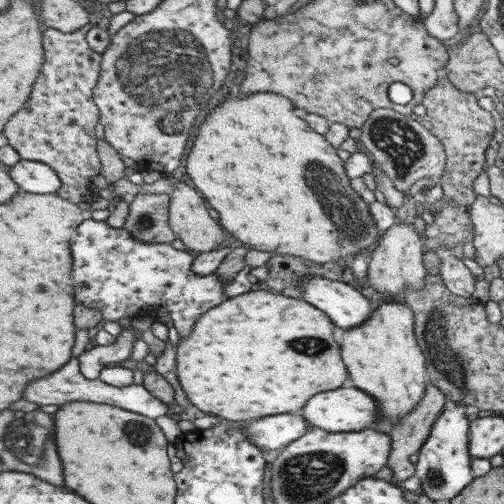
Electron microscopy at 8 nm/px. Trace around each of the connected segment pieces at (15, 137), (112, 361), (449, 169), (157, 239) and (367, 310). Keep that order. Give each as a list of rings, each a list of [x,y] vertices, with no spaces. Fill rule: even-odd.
[[[86,26],[77,32],[65,33],[48,27],[44,31],[46,60],[32,98],[3,132],[23,159],[51,165],[64,182],[57,194],[76,205],[89,192],[91,178],[102,172],[95,134],[102,114],[96,103],[95,88],[100,83],[103,54],[89,48],[85,40],[88,29]]]
[[[122,328],[117,341],[111,345],[91,347],[82,352],[78,359],[81,363],[81,371],[85,377],[93,380],[99,378],[101,371],[106,366],[111,366],[127,361],[127,358],[131,356],[133,348],[135,348],[135,342],[139,340],[137,336],[137,329]]]
[[[444,75],[439,76],[435,84],[423,94],[421,103],[425,107],[425,114],[419,117],[419,121],[439,139],[446,156],[443,166],[445,174],[442,177],[445,188],[441,199],[428,205],[432,215],[447,202],[453,202],[461,208],[469,208],[475,198],[472,181],[484,166],[485,150],[495,134],[495,122],[491,114],[477,105],[477,99],[477,94],[460,91]]]
[[[137,193],[123,227],[147,244],[171,243],[177,238],[170,220],[171,194]]]
[[[305,276],[299,287],[303,299],[324,312],[336,331],[359,326],[371,314],[370,301],[348,283],[323,276]]]

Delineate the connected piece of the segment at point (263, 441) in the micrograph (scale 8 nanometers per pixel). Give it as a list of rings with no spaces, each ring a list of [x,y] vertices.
[[[275,414],[259,418],[243,428],[247,428],[243,432],[250,442],[266,454],[269,450],[284,451],[285,446],[289,447],[291,442],[303,437],[310,425],[305,422],[303,416]]]

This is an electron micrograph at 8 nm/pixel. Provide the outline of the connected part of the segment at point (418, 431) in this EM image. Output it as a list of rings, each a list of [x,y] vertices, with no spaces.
[[[427,385],[425,395],[420,404],[417,404],[415,409],[405,419],[392,426],[392,430],[388,434],[389,438],[391,438],[390,450],[384,465],[391,470],[389,483],[397,484],[397,482],[403,482],[409,476],[414,475],[414,466],[409,462],[408,458],[423,445],[423,442],[429,436],[433,422],[440,416],[444,406],[445,396],[435,386]]]

